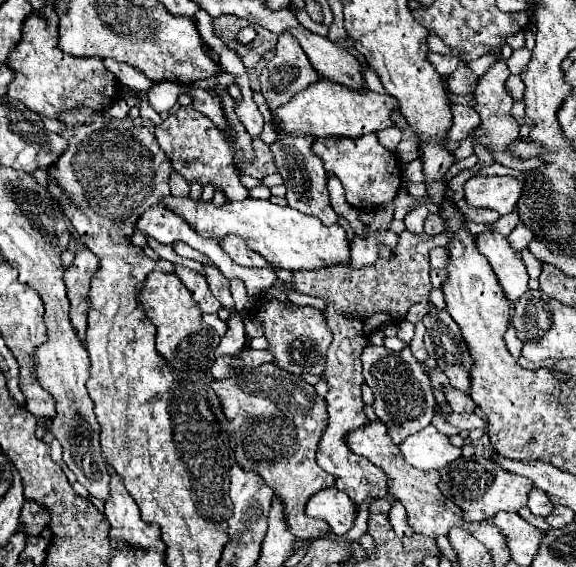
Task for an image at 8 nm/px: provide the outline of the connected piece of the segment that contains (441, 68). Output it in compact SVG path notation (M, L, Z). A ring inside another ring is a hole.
M430 51L430 55L426 55L426 59L430 59L432 67L434 67L442 77L452 75L452 73L456 71L456 67L462 65L454 55L440 55L440 53L432 53L432 51Z

